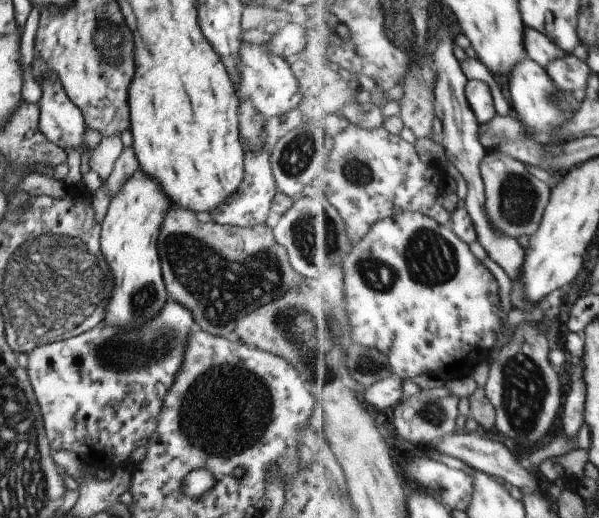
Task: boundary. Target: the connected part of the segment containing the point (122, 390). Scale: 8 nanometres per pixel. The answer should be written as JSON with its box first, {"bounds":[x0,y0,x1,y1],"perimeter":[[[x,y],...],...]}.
{"bounds":[25,299,194,471],"perimeter":[[[167,299],[163,312],[159,312],[157,318],[151,318],[141,328],[124,329],[115,326],[112,329],[107,322],[102,321],[81,335],[33,348],[28,354],[25,370],[39,404],[51,448],[91,454],[95,438],[95,446],[109,446],[108,468],[118,471],[118,466],[130,465],[131,452],[147,444],[157,430],[157,416],[161,412],[167,390],[173,386],[175,376],[183,366],[185,344],[194,327],[191,310],[175,300]]]}

